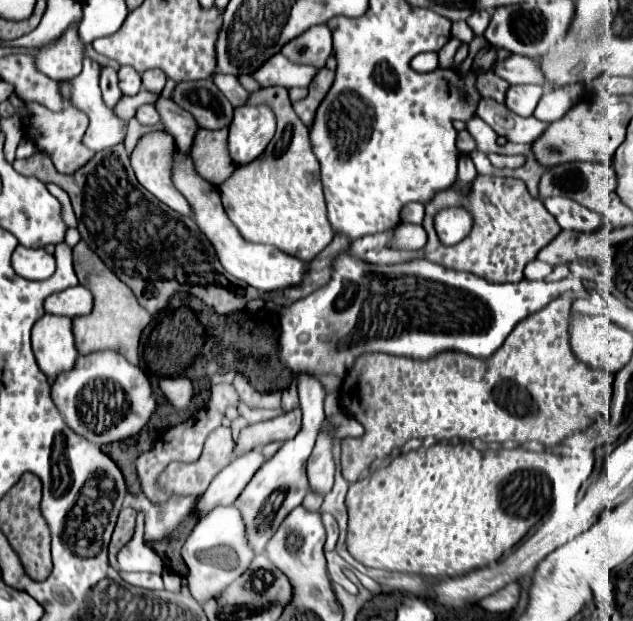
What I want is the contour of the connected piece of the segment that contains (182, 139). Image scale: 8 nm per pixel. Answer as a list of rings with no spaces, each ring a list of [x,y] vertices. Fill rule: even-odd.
[[[158,99],[156,101],[156,109],[162,117],[164,129],[174,137],[176,149],[182,155],[188,155],[194,143],[194,137],[198,133],[198,123],[196,119],[192,119],[192,115],[188,115],[188,111],[184,111],[182,107],[178,107],[176,103],[172,103],[170,99]]]

